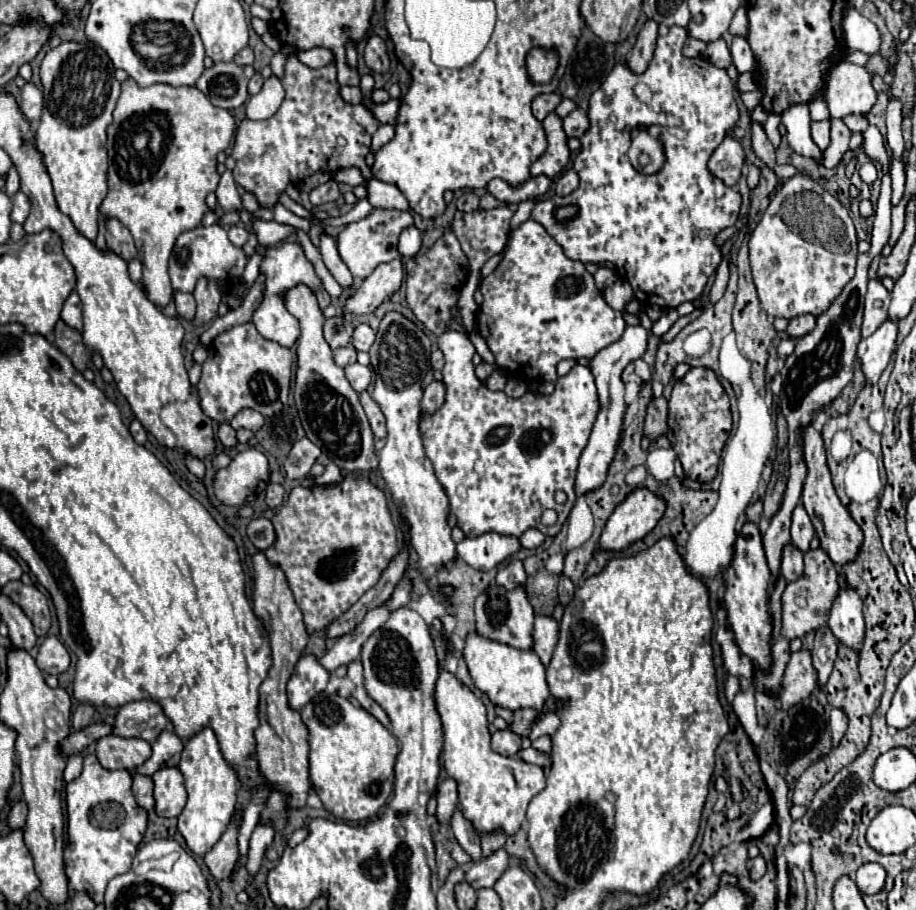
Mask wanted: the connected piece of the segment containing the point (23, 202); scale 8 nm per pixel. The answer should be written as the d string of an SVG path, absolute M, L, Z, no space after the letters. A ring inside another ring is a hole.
M18 191L18 193L12 197L12 205L14 205L12 215L10 215L12 221L24 223L26 217L28 217L28 213L30 213L30 199L28 199L22 191Z

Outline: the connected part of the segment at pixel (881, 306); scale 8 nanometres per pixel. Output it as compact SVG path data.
M870 279L866 305L864 305L864 323L862 323L862 337L872 335L888 317L886 305L890 305L890 293L878 279Z

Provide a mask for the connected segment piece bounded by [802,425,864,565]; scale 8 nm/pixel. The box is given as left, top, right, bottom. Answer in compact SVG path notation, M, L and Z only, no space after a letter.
M812 425L804 429L804 461L808 465L808 477L806 477L804 489L802 489L804 509L812 519L812 525L816 529L818 539L820 539L820 547L828 553L828 557L836 565L846 565L846 563L856 559L864 535L862 535L862 529L858 527L858 523L850 517L846 507L840 503L840 499L838 499L838 495L832 487L830 471L828 471L828 465L826 465L824 443L822 443L820 433Z

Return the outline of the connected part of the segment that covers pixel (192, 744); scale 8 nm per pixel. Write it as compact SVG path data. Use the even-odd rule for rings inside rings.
M202 729L200 733L186 741L178 769L184 777L184 787L188 793L186 805L178 815L178 831L184 837L188 849L194 855L204 857L212 849L212 845L222 837L230 823L240 781L226 763L226 759L222 757L222 751L212 729Z

